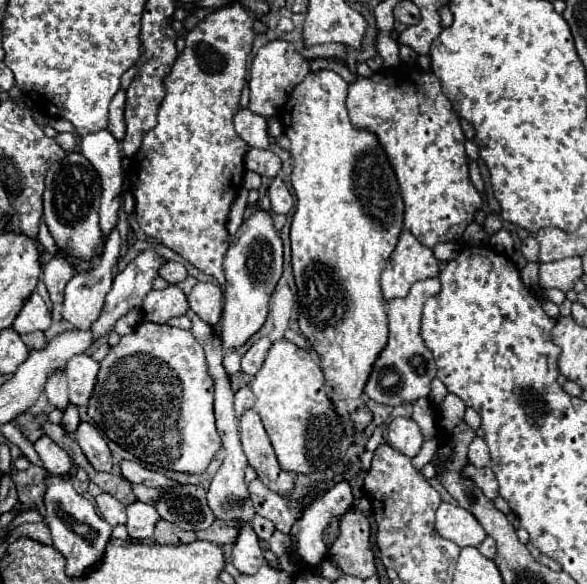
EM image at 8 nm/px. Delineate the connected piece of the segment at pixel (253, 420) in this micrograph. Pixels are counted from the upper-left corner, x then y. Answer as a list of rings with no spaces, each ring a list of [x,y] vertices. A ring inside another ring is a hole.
[[[245,410],[239,418],[241,422],[241,444],[243,444],[243,452],[249,460],[249,464],[255,468],[257,478],[271,488],[273,492],[287,496],[293,492],[295,488],[295,478],[297,474],[285,472],[279,462],[277,456],[271,448],[271,442],[267,440],[267,432],[259,420],[259,414],[255,410]]]

